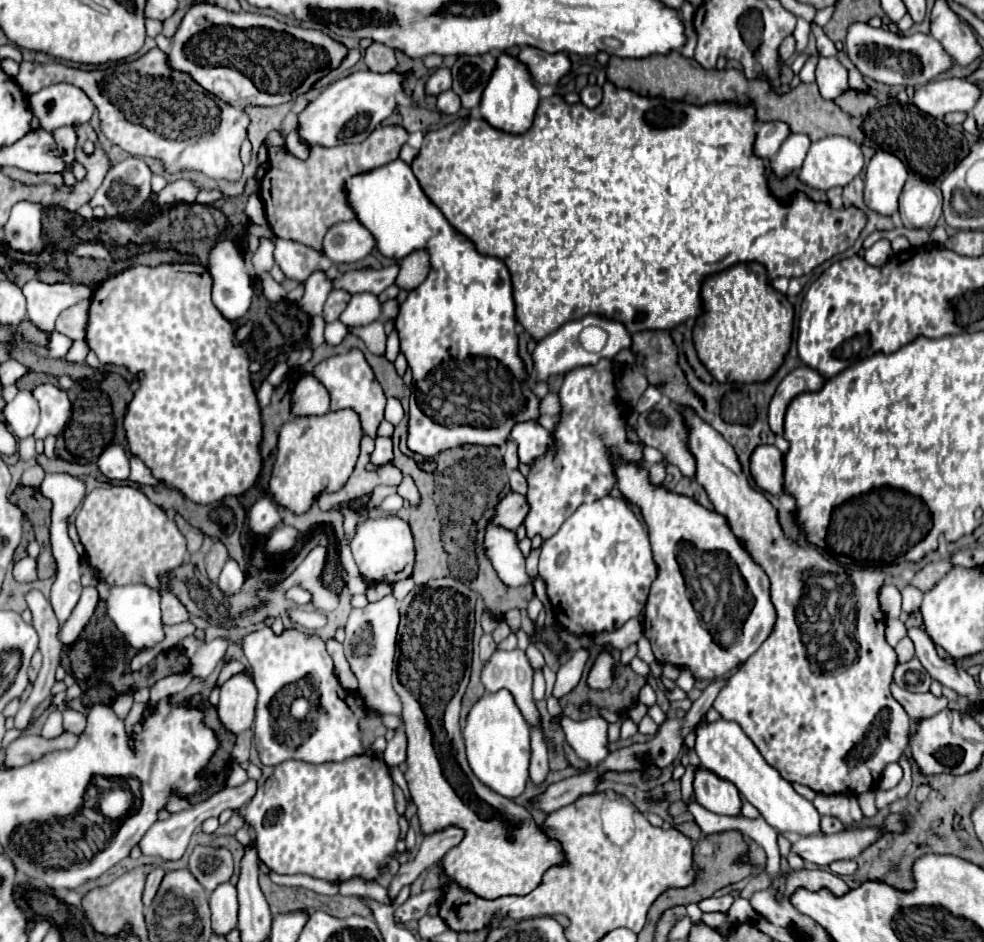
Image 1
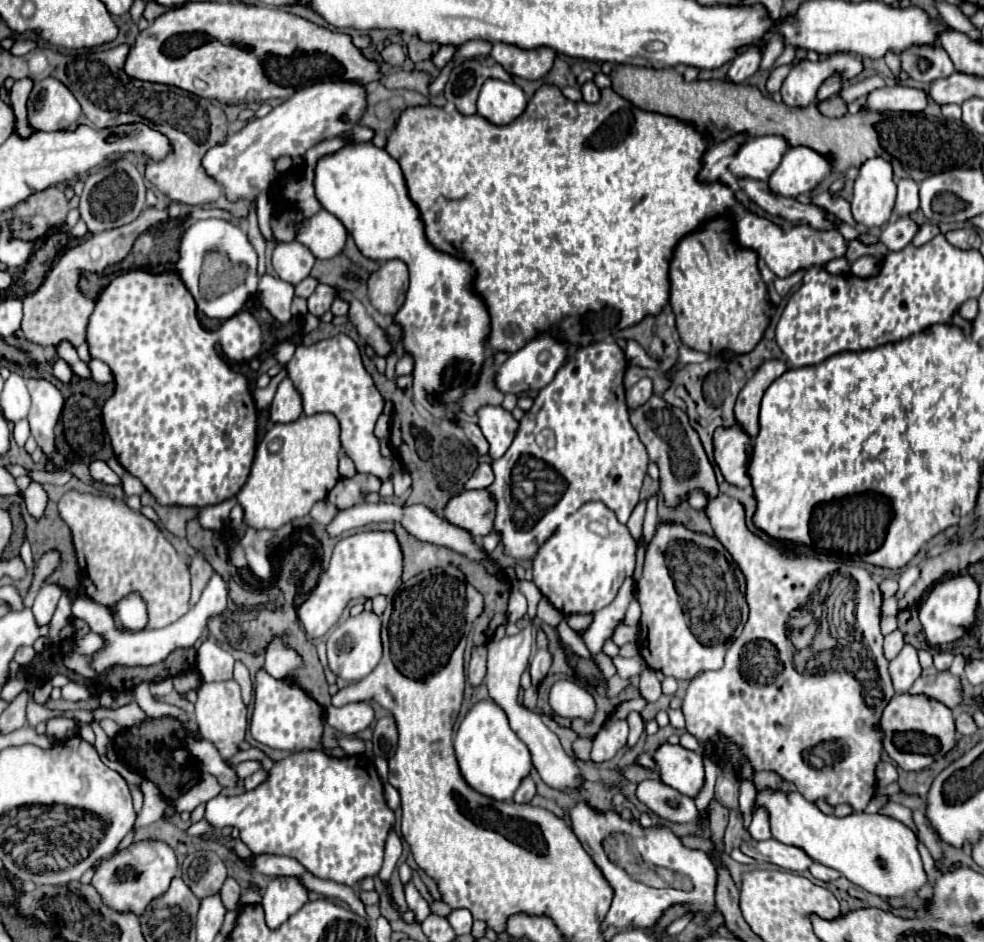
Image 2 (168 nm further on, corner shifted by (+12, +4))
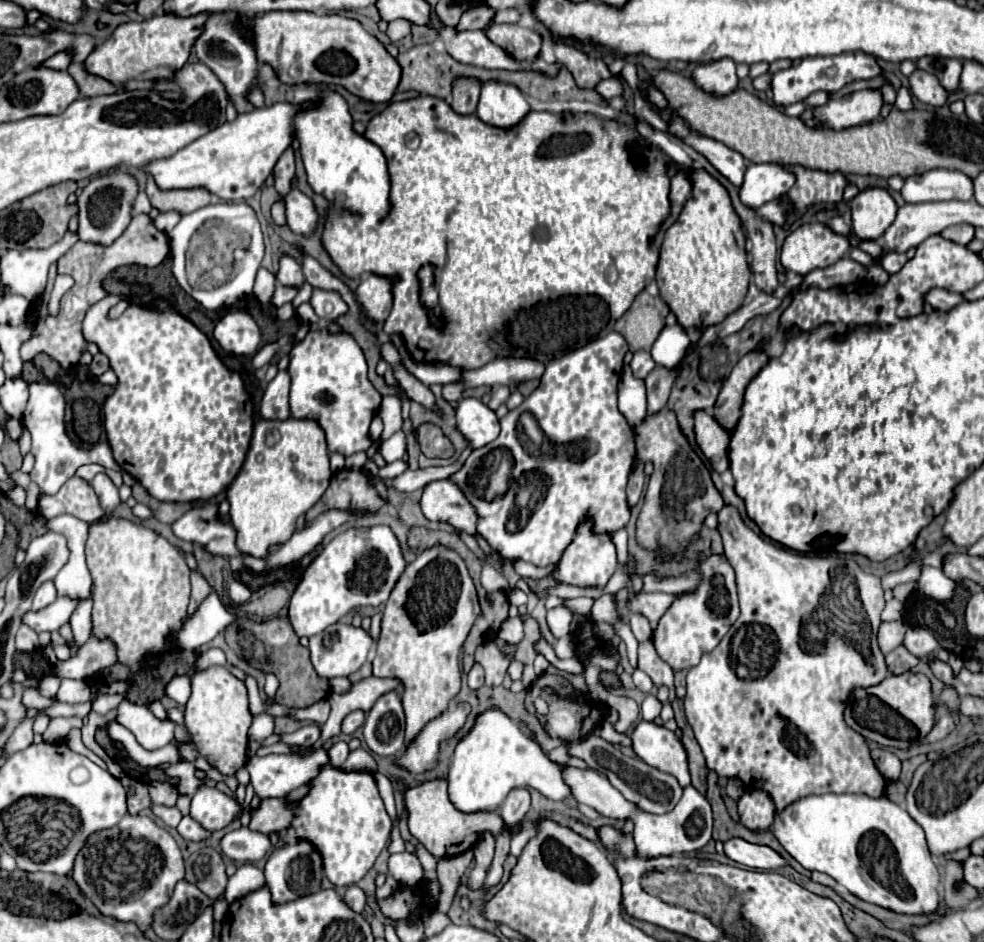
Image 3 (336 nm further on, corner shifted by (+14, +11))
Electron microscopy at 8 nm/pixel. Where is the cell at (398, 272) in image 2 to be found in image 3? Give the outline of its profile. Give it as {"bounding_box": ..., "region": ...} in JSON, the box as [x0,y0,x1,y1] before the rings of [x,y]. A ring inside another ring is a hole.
{"bounding_box":[356,274,394,326],"region":[[[368,274],[368,278],[362,280],[358,290],[356,290],[356,298],[358,298],[362,310],[366,310],[364,314],[376,326],[382,326],[386,322],[386,318],[390,316],[390,310],[392,310],[392,304],[394,304],[392,288],[394,288],[392,278]]]}

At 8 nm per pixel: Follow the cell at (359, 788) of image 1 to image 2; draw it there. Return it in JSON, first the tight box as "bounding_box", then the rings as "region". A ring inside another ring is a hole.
{"bounding_box":[204,751,394,887],"region":[[[300,751],[282,761],[276,761],[268,779],[254,791],[246,791],[234,797],[212,797],[206,803],[204,819],[218,831],[224,827],[240,829],[240,839],[252,853],[276,853],[294,857],[318,879],[328,879],[348,887],[354,887],[364,877],[378,875],[384,857],[384,843],[390,829],[394,827],[394,813],[386,805],[382,781],[372,761],[364,755],[336,759],[322,751]]]}

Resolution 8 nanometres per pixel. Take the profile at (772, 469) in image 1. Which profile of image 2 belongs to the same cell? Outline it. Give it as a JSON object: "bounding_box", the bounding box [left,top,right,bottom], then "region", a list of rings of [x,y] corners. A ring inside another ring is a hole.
{"bounding_box":[712,427,752,487],"region":[[[720,427],[716,435],[712,435],[714,445],[714,461],[720,467],[724,479],[736,487],[748,487],[750,477],[746,473],[750,455],[752,455],[752,441],[750,437],[736,427]]]}

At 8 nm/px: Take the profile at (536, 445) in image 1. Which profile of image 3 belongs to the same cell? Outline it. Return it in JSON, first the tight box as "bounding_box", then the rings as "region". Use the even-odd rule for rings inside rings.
{"bounding_box":[456,398,500,448],"region":[[[462,398],[456,406],[456,428],[472,442],[472,448],[482,448],[498,438],[500,420],[482,400]]]}

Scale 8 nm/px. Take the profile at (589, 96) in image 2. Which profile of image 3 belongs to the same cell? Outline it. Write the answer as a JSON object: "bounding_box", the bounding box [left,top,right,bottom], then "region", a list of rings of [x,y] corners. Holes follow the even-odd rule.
{"bounding_box":[594,78,622,98],"region":[[[608,78],[608,80],[600,80],[594,88],[602,98],[614,98],[622,94],[622,82],[620,78]]]}

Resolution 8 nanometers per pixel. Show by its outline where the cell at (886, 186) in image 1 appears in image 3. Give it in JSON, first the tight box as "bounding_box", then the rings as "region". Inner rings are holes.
{"bounding_box":[852,188,896,240],"region":[[[866,188],[852,198],[852,228],[856,236],[876,240],[894,222],[896,202],[884,188]]]}

